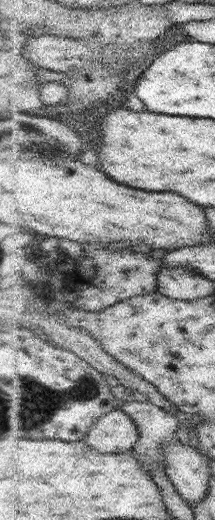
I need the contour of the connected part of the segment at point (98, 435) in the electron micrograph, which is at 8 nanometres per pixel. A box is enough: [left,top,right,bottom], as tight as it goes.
[86,408,141,454]

